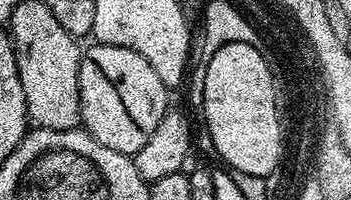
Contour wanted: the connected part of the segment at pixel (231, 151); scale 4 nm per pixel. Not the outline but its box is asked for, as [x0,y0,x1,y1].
[200,42,280,174]

